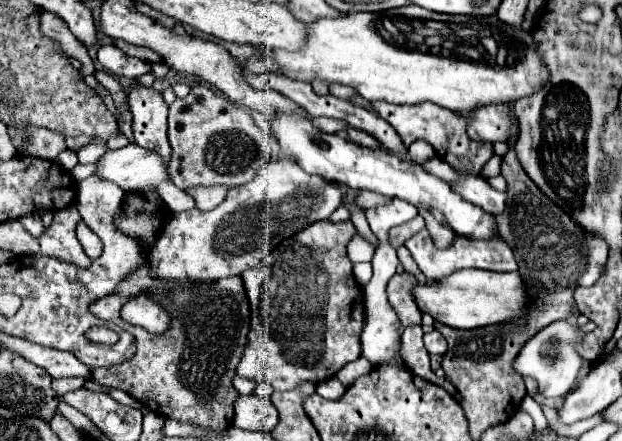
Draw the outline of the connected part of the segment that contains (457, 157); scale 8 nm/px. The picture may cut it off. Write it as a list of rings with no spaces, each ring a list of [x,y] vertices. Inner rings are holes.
[[[373,102],[373,110],[387,120],[397,134],[403,138],[403,144],[409,146],[415,140],[427,140],[437,156],[451,164],[455,170],[467,172],[467,174],[479,174],[481,168],[487,164],[487,160],[493,156],[493,144],[477,144],[467,136],[467,118],[443,110],[439,106],[431,106],[431,102],[425,104],[413,104],[413,106],[387,106],[387,102]]]

